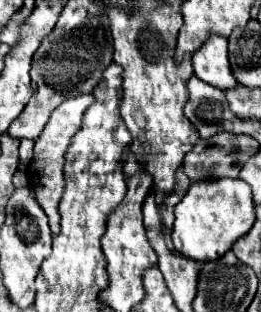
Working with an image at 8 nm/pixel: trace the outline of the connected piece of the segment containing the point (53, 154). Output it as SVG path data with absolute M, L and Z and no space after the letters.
M79 94L71 100L65 100L61 106L57 106L53 110L41 136L35 140L35 156L27 168L29 178L35 182L35 198L37 198L39 206L43 206L43 210L49 218L49 228L51 228L53 236L59 232L59 202L61 202L63 190L65 190L65 176L63 176L65 152L67 152L67 146L71 144L71 138L79 132L83 114L85 114L87 106L91 106L91 102L95 102L93 94Z

